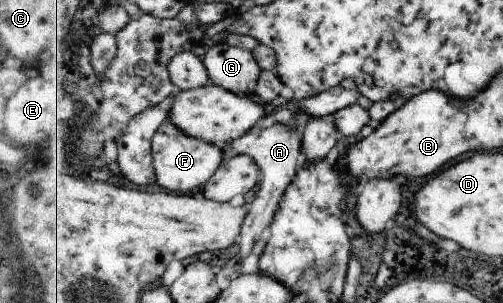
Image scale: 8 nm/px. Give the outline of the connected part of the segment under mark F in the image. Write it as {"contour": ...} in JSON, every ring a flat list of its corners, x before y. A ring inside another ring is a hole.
{"contour":[[172,120,165,121,152,138,152,155,157,184,175,194,194,194,196,188,205,186,225,162,225,155,213,143,190,137]]}

